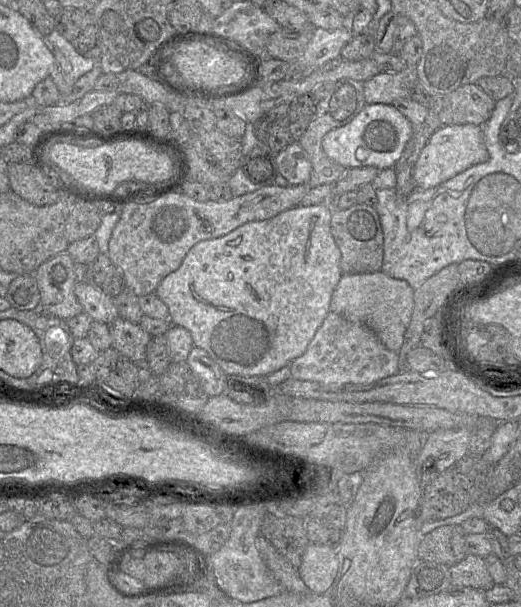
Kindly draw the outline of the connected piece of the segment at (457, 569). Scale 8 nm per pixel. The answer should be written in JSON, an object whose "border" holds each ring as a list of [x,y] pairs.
{"border":[[[467,554],[460,562],[450,566],[451,587],[471,587],[486,591],[495,585],[489,574],[485,558]]]}

